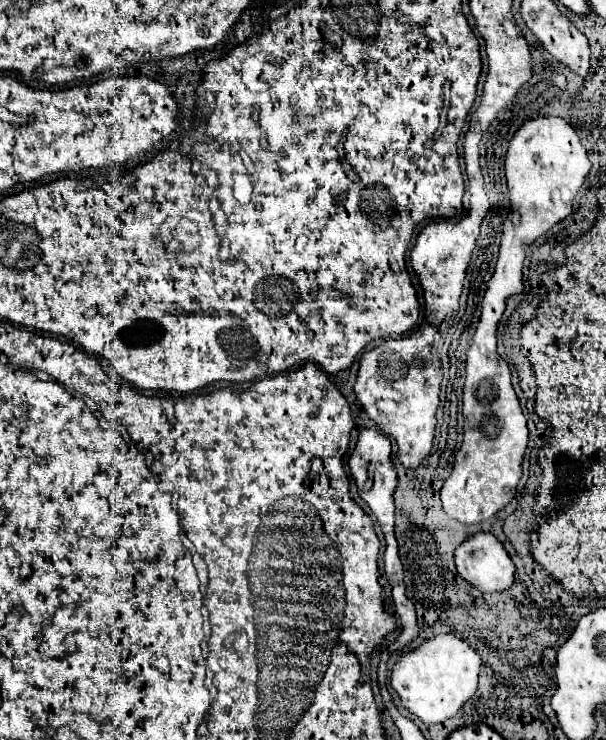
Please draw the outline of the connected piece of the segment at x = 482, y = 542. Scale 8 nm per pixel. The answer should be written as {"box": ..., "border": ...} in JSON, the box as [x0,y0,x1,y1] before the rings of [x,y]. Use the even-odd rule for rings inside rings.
{"box":[455,532,515,592],"border":[[[487,532],[473,534],[455,550],[455,566],[459,576],[481,592],[503,592],[509,590],[515,582],[515,564],[511,556],[503,548],[503,544],[493,534]]]}

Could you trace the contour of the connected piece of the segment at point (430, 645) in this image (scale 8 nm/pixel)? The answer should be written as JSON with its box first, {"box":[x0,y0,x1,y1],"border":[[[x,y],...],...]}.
{"box":[391,634,481,724],"border":[[[439,634],[405,654],[391,672],[391,686],[401,698],[403,708],[423,724],[441,724],[457,716],[463,704],[477,692],[477,676],[481,668],[479,654],[453,634]]]}

